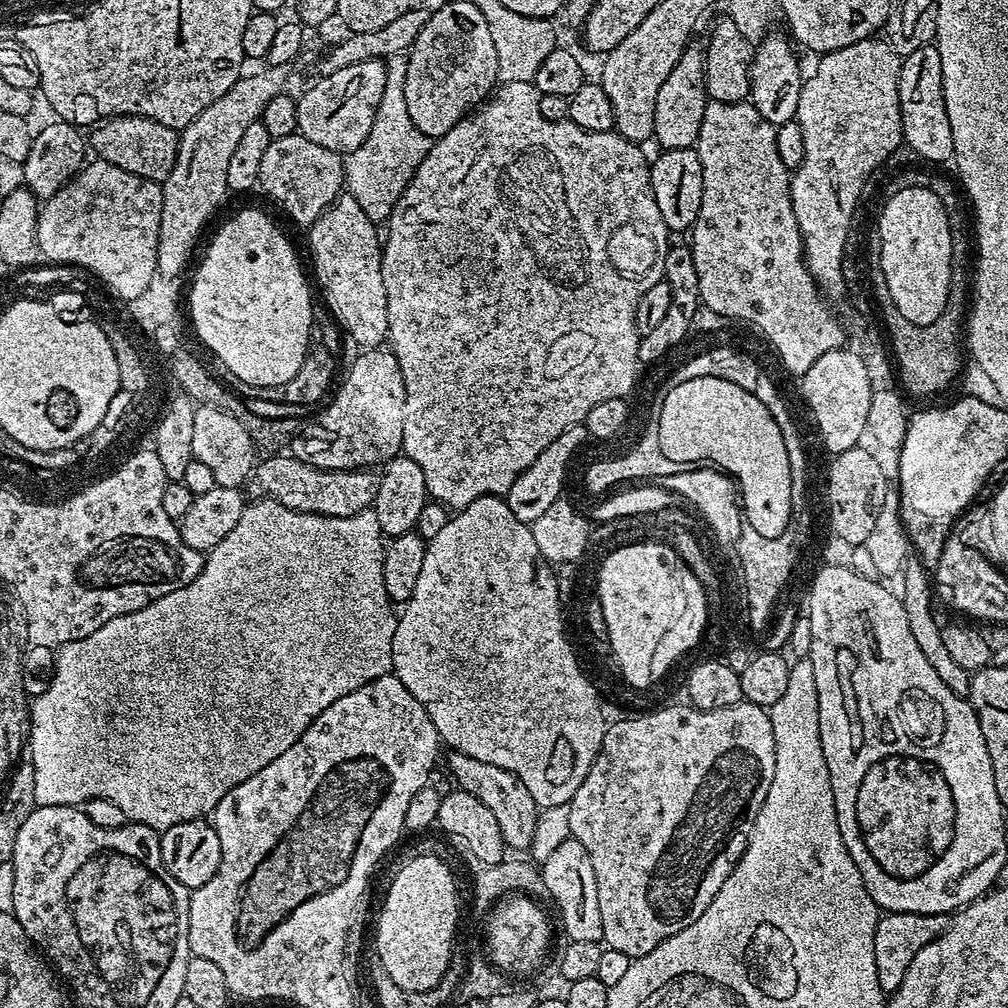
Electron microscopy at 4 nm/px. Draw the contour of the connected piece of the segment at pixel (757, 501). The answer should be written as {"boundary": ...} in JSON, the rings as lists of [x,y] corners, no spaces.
{"boundary":[[[725,380],[682,382],[677,392],[670,393],[668,404],[664,404],[661,410],[660,441],[668,456],[687,465],[711,458],[712,461],[719,461],[726,470],[736,472],[740,480],[744,480],[744,498],[748,500],[749,516],[752,516],[753,523],[772,528],[789,519],[794,499],[794,478],[790,474],[788,451],[774,418],[768,413],[766,406],[758,402],[755,394]]]}

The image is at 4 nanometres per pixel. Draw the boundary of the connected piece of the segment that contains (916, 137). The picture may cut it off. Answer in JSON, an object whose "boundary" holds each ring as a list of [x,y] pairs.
{"boundary":[[[935,43],[922,46],[922,50],[914,50],[914,54],[903,57],[900,65],[900,109],[902,110],[902,130],[904,131],[904,144],[912,147],[918,155],[924,160],[929,160],[929,165],[940,166],[936,164],[944,164],[953,159],[952,151],[954,150],[954,138],[950,134],[950,118],[946,118],[946,102],[944,101],[944,91],[942,90],[942,58],[938,54]]]}

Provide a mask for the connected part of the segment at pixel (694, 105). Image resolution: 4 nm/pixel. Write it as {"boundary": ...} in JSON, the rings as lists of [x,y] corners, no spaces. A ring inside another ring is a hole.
{"boundary":[[[696,42],[689,43],[688,49],[678,58],[674,70],[662,82],[658,90],[658,98],[654,102],[654,130],[652,135],[655,143],[660,143],[663,150],[682,150],[695,148],[698,130],[702,130],[702,114],[706,114],[708,105],[708,91],[704,81],[704,67],[706,66],[706,51]]]}

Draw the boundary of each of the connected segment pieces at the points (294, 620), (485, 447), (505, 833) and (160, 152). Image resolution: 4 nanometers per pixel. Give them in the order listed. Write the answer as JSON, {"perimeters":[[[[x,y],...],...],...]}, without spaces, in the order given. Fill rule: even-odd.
{"perimeters":[[[[260,498],[249,503],[242,510],[242,518],[234,526],[234,530],[230,530],[230,534],[226,534],[226,538],[222,538],[222,542],[218,542],[218,546],[214,546],[212,551],[207,553],[202,570],[198,574],[198,578],[194,578],[194,582],[150,602],[150,606],[142,606],[142,610],[134,610],[130,614],[110,618],[110,622],[106,622],[106,626],[98,626],[98,630],[94,630],[94,634],[90,634],[90,638],[82,638],[78,642],[65,644],[55,653],[55,668],[48,689],[41,696],[35,697],[30,704],[30,752],[32,748],[30,759],[34,766],[34,798],[37,805],[66,806],[70,804],[80,806],[85,800],[104,798],[114,802],[114,806],[118,806],[118,810],[122,810],[122,814],[126,814],[129,821],[145,824],[157,830],[178,826],[178,822],[190,822],[207,817],[218,806],[218,802],[222,802],[222,798],[227,792],[234,790],[234,786],[246,782],[246,778],[258,774],[258,770],[262,770],[262,766],[270,766],[270,762],[274,762],[274,758],[286,754],[286,750],[290,750],[290,746],[294,746],[294,742],[298,742],[298,738],[302,738],[302,734],[308,729],[310,722],[314,722],[314,718],[318,718],[318,714],[322,714],[322,710],[326,710],[326,706],[338,702],[338,698],[350,694],[350,690],[358,690],[358,686],[366,686],[391,673],[392,647],[394,646],[394,630],[398,612],[392,599],[386,594],[386,582],[382,582],[385,547],[386,537],[382,526],[378,526],[378,514],[375,507],[362,510],[350,518],[334,518],[322,514],[299,512],[293,508],[282,506],[277,500],[271,498]]],[[[510,82],[509,84],[501,83],[493,91],[492,95],[475,109],[471,114],[463,116],[445,136],[439,137],[433,143],[432,148],[422,158],[418,170],[410,178],[406,190],[398,198],[398,202],[392,207],[392,213],[388,215],[386,227],[388,227],[388,236],[383,237],[382,251],[382,286],[386,286],[386,310],[388,311],[388,338],[387,343],[390,350],[398,358],[398,366],[402,370],[402,382],[406,386],[406,410],[402,414],[402,438],[404,439],[403,455],[414,458],[418,466],[422,469],[422,474],[426,474],[426,490],[433,501],[442,504],[448,510],[459,510],[470,506],[483,496],[503,497],[514,486],[518,474],[558,438],[570,426],[575,424],[584,424],[590,410],[598,406],[600,402],[606,402],[607,399],[625,399],[631,397],[632,387],[636,384],[636,379],[640,376],[642,365],[640,363],[640,338],[641,331],[636,326],[636,311],[642,296],[646,290],[654,286],[655,283],[664,280],[664,267],[666,266],[666,254],[670,247],[670,233],[666,222],[662,222],[662,213],[658,211],[658,202],[654,202],[654,190],[650,182],[650,160],[644,157],[644,152],[639,143],[635,140],[628,140],[619,132],[591,132],[582,130],[572,120],[559,120],[552,122],[538,110],[538,102],[541,95],[536,90],[535,83],[528,82]]],[[[449,751],[448,768],[456,779],[455,787],[466,794],[474,794],[490,809],[494,818],[498,818],[498,830],[502,830],[502,838],[509,849],[517,848],[517,853],[529,851],[534,841],[535,820],[538,813],[534,798],[530,798],[530,790],[522,786],[511,772],[502,770],[502,766],[490,766],[490,762],[478,762],[478,758],[470,758],[470,754]]],[[[110,116],[101,119],[91,132],[91,151],[96,151],[99,159],[126,170],[126,174],[138,174],[138,178],[163,182],[170,170],[174,170],[180,132],[170,126],[162,126],[162,122],[154,122],[145,116]]]]}

